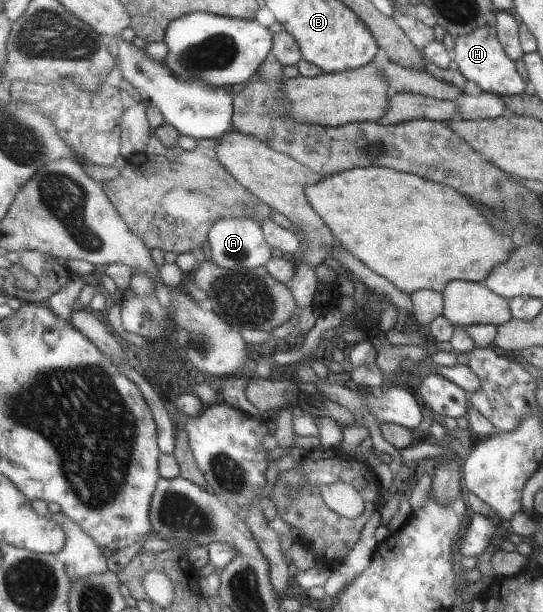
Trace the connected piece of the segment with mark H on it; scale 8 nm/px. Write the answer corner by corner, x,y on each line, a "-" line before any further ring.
481,26
472,32
454,37
453,58
457,70
467,81
473,81
483,92
500,95
517,95
526,91
523,77
515,70
515,62
505,56
497,40
496,29
491,26

